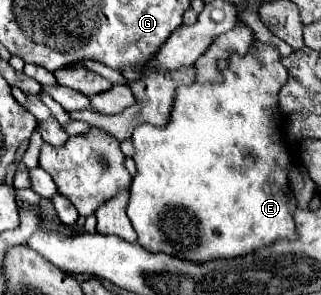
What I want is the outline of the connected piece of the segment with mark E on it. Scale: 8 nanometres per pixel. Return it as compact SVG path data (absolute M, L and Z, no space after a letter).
M253 39L247 55L231 53L223 81L181 83L175 93L171 117L165 127L141 123L133 131L137 175L131 183L127 215L137 231L137 243L153 253L165 253L193 263L213 259L235 259L251 255L281 239L295 241L297 227L293 213L297 199L289 187L289 169L293 158L287 145L283 119L277 119L279 91L285 85L287 69L281 63L277 47Z

